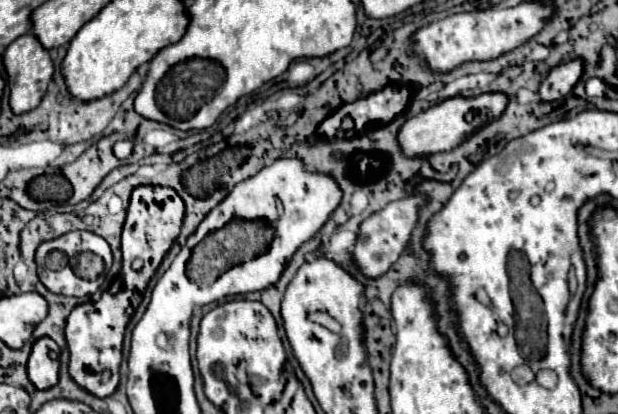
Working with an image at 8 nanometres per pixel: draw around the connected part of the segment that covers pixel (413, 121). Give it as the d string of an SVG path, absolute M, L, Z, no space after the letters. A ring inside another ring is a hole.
M484 92L472 98L462 98L462 96L446 98L422 110L418 116L406 120L406 124L398 132L398 142L406 156L428 156L436 152L450 152L462 140L470 138L476 130L486 126L492 116L500 118L506 106L508 106L508 96L502 92Z

